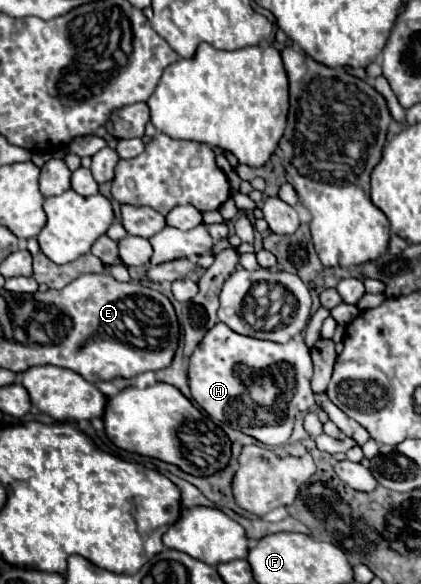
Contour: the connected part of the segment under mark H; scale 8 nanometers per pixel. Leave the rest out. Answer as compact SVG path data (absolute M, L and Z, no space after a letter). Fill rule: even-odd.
M217 323L201 339L199 347L189 357L187 383L193 399L209 413L211 419L237 429L245 435L255 437L263 445L285 445L293 433L293 421L299 411L309 411L313 407L313 393L309 387L313 375L313 365L309 357L309 347L303 337L295 337L289 343L271 343L255 337L245 337L231 331L225 323ZM253 365L265 367L267 381L275 389L275 399L271 405L259 405L257 393L249 397L249 389L255 391Z

